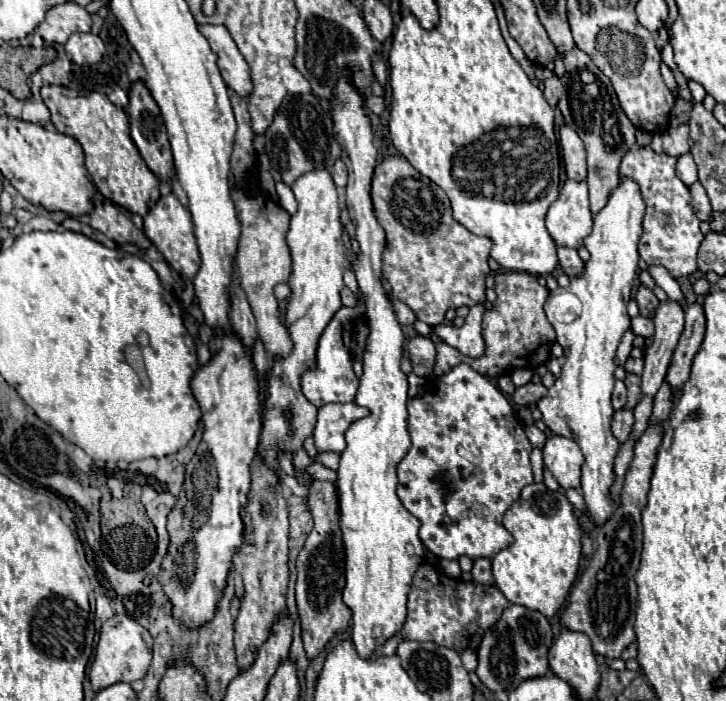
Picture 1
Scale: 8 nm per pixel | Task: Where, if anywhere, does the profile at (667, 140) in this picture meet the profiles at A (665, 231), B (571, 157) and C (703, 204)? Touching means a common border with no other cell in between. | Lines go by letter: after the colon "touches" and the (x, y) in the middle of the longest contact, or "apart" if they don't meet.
A: touches (661, 152)
B: apart
C: apart

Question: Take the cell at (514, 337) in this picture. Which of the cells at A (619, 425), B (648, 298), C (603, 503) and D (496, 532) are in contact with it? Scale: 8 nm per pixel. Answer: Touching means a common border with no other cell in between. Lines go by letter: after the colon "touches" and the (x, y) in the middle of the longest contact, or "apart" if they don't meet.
A: apart
B: apart
C: touches (547, 317)
D: touches (471, 368)

